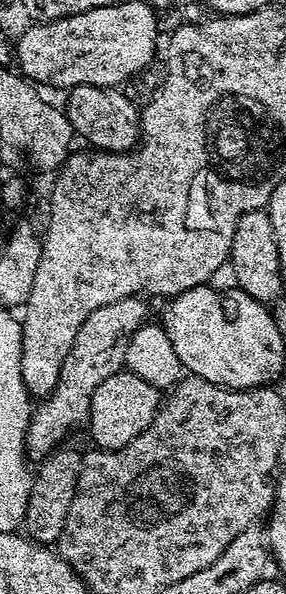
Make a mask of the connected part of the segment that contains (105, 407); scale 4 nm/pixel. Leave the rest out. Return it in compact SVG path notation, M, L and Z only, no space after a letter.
M121 370L110 374L98 390L94 390L94 398L90 402L86 429L92 435L97 449L105 452L117 452L122 446L134 442L150 422L154 422L156 413L162 407L161 389L150 386L150 382L142 382L138 374Z

